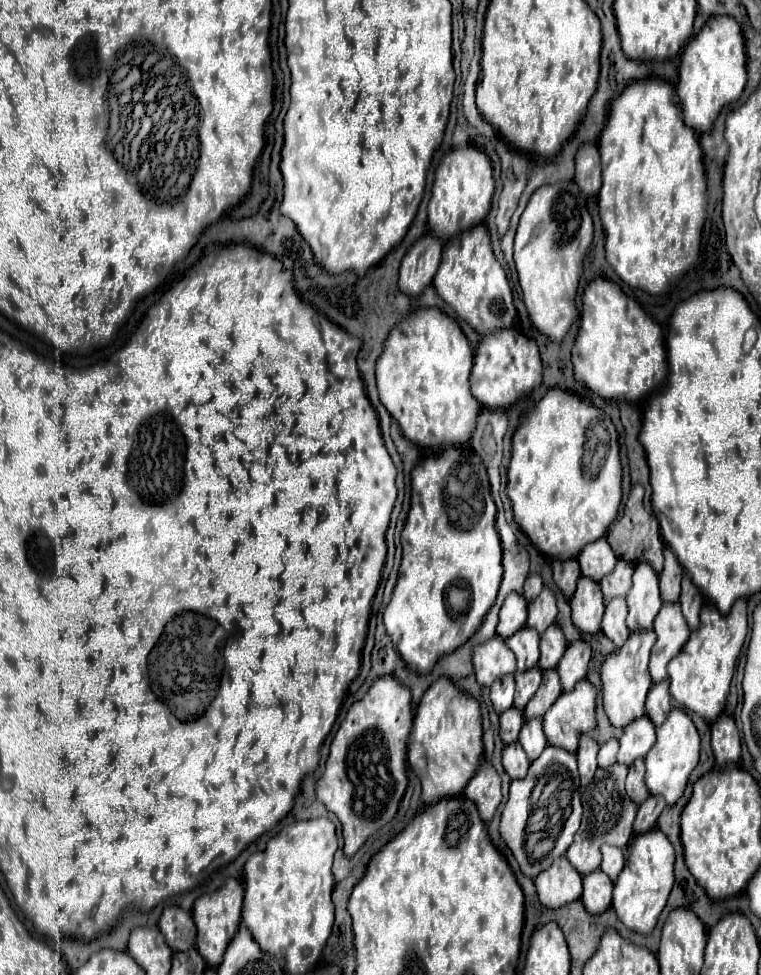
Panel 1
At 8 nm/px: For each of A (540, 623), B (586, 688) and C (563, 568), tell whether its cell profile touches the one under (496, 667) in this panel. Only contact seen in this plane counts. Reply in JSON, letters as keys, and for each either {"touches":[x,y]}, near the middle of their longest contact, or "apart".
{"A":"apart","B":"apart","C":"apart"}

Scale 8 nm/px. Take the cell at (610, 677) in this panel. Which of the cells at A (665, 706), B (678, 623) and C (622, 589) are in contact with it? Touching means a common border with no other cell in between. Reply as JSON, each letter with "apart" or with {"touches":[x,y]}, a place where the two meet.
{"A":{"touches":[645,699]},"B":{"touches":[650,656]},"C":"apart"}

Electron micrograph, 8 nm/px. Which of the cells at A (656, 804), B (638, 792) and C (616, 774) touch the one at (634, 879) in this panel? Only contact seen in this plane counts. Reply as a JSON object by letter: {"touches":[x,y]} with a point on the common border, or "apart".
{"A":{"touches":[646,831]},"B":"apart","C":{"touches":[628,841]}}

